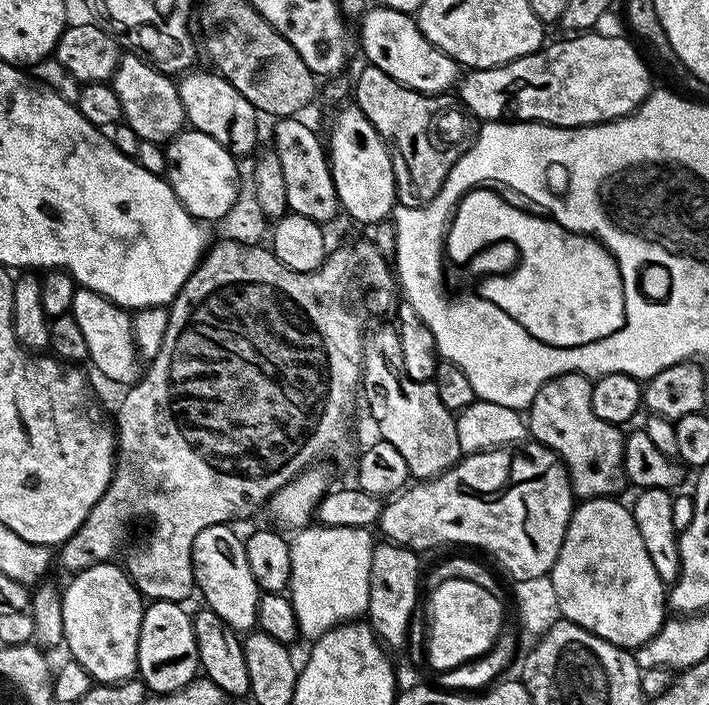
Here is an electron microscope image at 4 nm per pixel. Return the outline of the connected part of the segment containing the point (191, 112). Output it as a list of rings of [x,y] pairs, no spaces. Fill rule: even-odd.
[[[189,70],[183,73],[176,86],[178,98],[182,98],[185,121],[195,131],[210,134],[214,142],[221,144],[233,156],[243,158],[249,155],[248,157],[251,157],[257,151],[256,139],[260,136],[260,128],[256,125],[256,119],[258,119],[256,107],[246,102],[246,98],[242,98],[242,94],[238,94],[238,90],[234,90],[234,86],[230,86],[228,79],[219,72],[196,71]]]

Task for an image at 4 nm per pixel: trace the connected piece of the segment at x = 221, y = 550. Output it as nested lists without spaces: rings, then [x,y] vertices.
[[[226,524],[206,526],[194,542],[192,565],[196,575],[196,588],[204,595],[203,603],[212,609],[222,622],[235,628],[237,633],[247,634],[257,627],[256,615],[261,598],[260,587],[250,570],[250,558],[246,558],[244,540]]]

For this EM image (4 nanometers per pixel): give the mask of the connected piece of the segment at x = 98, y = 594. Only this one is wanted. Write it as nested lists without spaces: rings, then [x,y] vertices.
[[[101,562],[84,568],[71,577],[68,589],[63,589],[62,626],[64,627],[63,643],[68,644],[67,655],[83,666],[92,675],[96,684],[121,684],[124,680],[133,679],[138,669],[138,638],[142,630],[142,618],[146,607],[145,597],[140,595],[136,583],[123,567],[116,562]]]

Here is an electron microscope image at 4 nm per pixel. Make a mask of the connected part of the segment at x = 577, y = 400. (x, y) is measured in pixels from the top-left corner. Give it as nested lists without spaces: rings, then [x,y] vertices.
[[[567,372],[547,380],[526,409],[531,439],[560,455],[568,468],[572,495],[581,501],[612,498],[626,488],[624,437],[619,427],[594,414],[593,381],[580,372]]]

